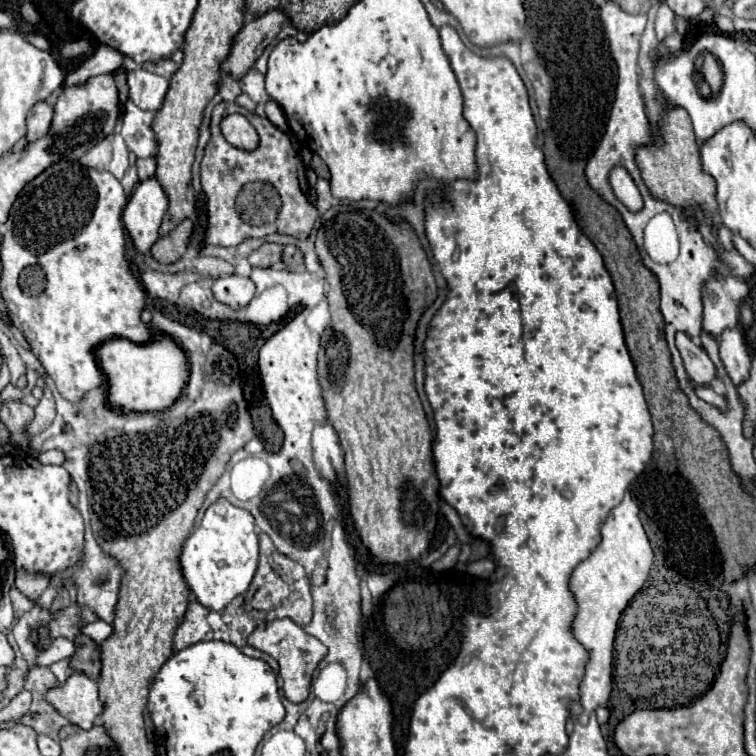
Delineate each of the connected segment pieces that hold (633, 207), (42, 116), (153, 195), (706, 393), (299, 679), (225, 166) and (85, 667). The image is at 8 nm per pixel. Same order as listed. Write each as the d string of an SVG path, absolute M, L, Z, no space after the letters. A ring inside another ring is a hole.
M614 166L610 170L610 186L612 186L612 192L616 194L616 198L630 210L630 212L640 212L644 208L644 202L642 202L642 196L638 192L638 186L634 184L630 172L624 168L624 166Z
M36 102L30 112L28 112L28 118L26 118L26 124L28 124L28 142L32 140L38 140L40 136L44 136L44 132L48 132L50 124L52 124L52 108L46 104L46 102Z
M156 176L140 182L124 210L124 226L140 254L148 252L158 240L158 228L168 210L168 196Z
M694 384L694 392L698 398L702 398L704 402L708 404L716 404L718 408L724 408L724 398L718 396L710 386L700 386L700 384Z
M282 618L282 620L272 620L272 622L264 622L260 624L252 636L248 638L248 644L268 656L272 656L278 666L280 666L280 676L284 680L284 696L290 702L304 702L310 694L310 680L312 680L312 672L318 666L318 662L326 656L328 648L314 636L306 634L298 624L294 624L290 618Z
M224 102L218 104L212 112L212 140L206 146L206 154L204 154L200 165L200 180L204 194L207 198L207 215L208 226L206 228L206 244L216 244L216 246L238 246L242 240L246 238L260 238L266 234L288 234L294 236L298 240L308 238L308 234L312 232L316 220L318 220L318 210L308 202L308 182L306 182L306 168L302 164L302 160L296 156L296 152L292 150L290 138L276 128L268 118L260 118L254 112L248 112L246 108L234 104L234 102ZM228 114L242 114L250 120L250 124L258 130L260 134L260 146L254 152L246 152L240 148L234 148L232 144L228 144L220 132L220 122L224 116ZM254 180L262 180L262 182L270 182L276 192L282 198L282 212L278 214L278 218L272 224L266 226L250 226L244 224L240 220L240 216L236 214L234 208L234 200L240 192L240 188L246 182L254 182Z
M80 634L76 638L76 646L78 648L76 648L74 656L72 656L72 666L96 680L100 676L100 668L102 668L100 646L92 638L88 638L84 634Z

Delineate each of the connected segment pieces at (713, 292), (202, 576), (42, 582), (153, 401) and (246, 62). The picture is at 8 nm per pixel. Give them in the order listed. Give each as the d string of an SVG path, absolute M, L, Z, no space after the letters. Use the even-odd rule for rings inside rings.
M722 278L710 280L704 286L704 332L720 342L720 336L728 328L740 326L740 314L734 306L734 298L750 292L744 278Z
M226 498L216 500L204 514L200 526L192 530L184 544L182 572L196 594L198 602L210 610L222 610L230 600L242 594L258 566L258 534L254 530L254 516L248 510L232 506Z
M18 570L16 574L16 588L32 600L38 600L40 594L46 590L48 580L44 576L34 576L28 570Z
M156 334L154 340L150 344L134 344L130 340L124 338L114 338L104 342L98 348L98 360L100 360L100 368L104 370L106 378L108 378L108 402L124 412L158 412L158 410L166 410L170 408L176 398L180 396L182 388L186 386L188 380L188 360L184 350L166 334Z
M270 10L258 18L250 18L234 38L232 52L224 60L222 70L242 78L264 52L264 48L278 36L286 20L288 16L282 10Z

